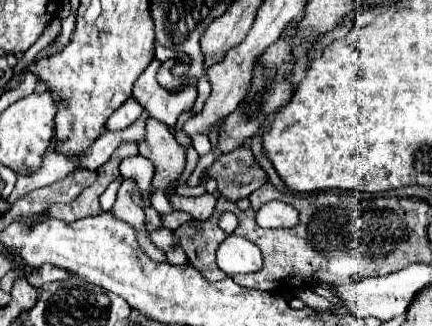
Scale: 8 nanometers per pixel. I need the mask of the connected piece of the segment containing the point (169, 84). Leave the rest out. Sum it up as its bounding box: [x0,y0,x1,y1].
[158,57,198,93]

